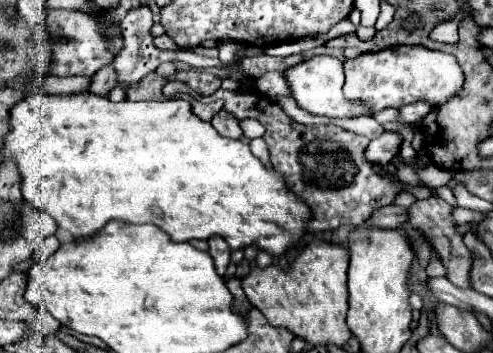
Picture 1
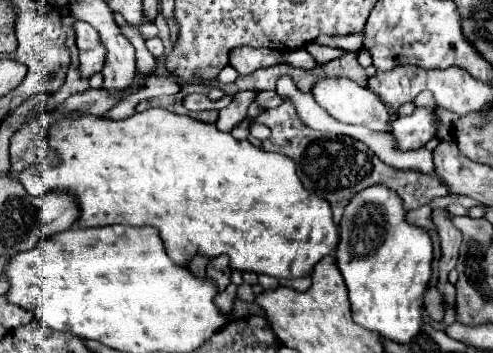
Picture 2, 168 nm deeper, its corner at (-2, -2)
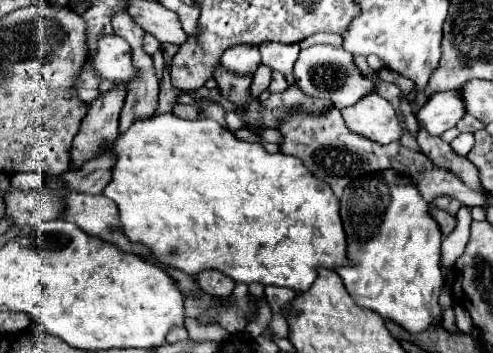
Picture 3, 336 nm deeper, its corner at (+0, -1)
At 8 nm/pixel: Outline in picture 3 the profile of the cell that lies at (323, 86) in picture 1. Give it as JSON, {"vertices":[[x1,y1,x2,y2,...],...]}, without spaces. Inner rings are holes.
{"vertices":[[377,93,365,95,359,103,341,109,341,115,353,133,383,145,399,141,403,135,403,127,393,105]]}

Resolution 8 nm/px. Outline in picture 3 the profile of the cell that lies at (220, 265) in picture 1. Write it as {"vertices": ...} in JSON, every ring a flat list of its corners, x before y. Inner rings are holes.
{"vertices":[[201,271,195,279,199,281,199,287,205,293,209,293,211,297,217,297,217,299,231,297,233,287,235,287,235,283,229,281,229,277,225,277,223,273,217,273,217,271]]}

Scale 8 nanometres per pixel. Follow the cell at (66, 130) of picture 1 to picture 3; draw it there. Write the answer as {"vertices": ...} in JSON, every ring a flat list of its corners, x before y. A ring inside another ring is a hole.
{"vertices":[[173,113,155,115,153,119,139,119,137,123,133,123,129,127,129,131,125,135,117,137,111,151,117,153,117,163,115,163,115,169,113,169,113,179,105,187,103,195,117,203,125,235,133,243,147,245,151,249,153,257,159,263,167,265,167,267,181,269,187,275,197,275,205,269,219,269,221,273,227,273,227,277,231,277,237,283,277,285,277,287,289,287,293,291,303,293,313,285,319,267,325,267,325,269,333,271,337,267,349,265,347,235,345,235,341,215,339,215,339,201,333,195,333,191,329,189,329,185,325,185,325,181,319,181,313,173,309,173,305,169,305,165,301,163,301,159,297,159,297,157,289,157,289,155,283,155,283,153,275,153,275,155,267,153,261,143,241,141,241,139,233,137,229,131,225,131,217,121,211,121,211,119,187,121,187,119,181,119]]}

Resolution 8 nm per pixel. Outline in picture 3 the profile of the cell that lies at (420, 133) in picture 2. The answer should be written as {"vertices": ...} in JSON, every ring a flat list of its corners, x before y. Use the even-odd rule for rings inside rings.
{"vertices":[[451,89,435,93,421,111,415,113,419,125,427,127,431,135,443,135,447,129,455,127,465,115,465,103,461,99,461,89]]}

